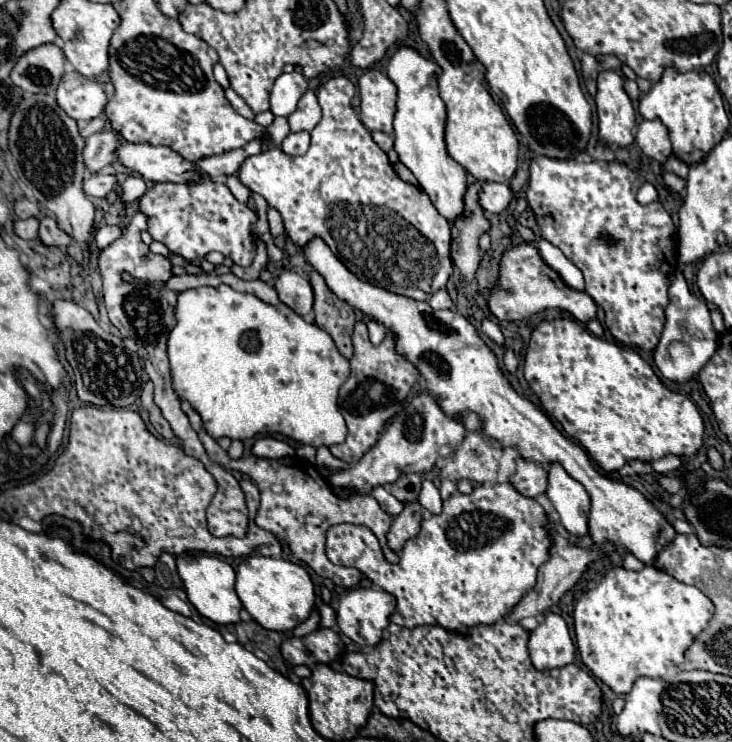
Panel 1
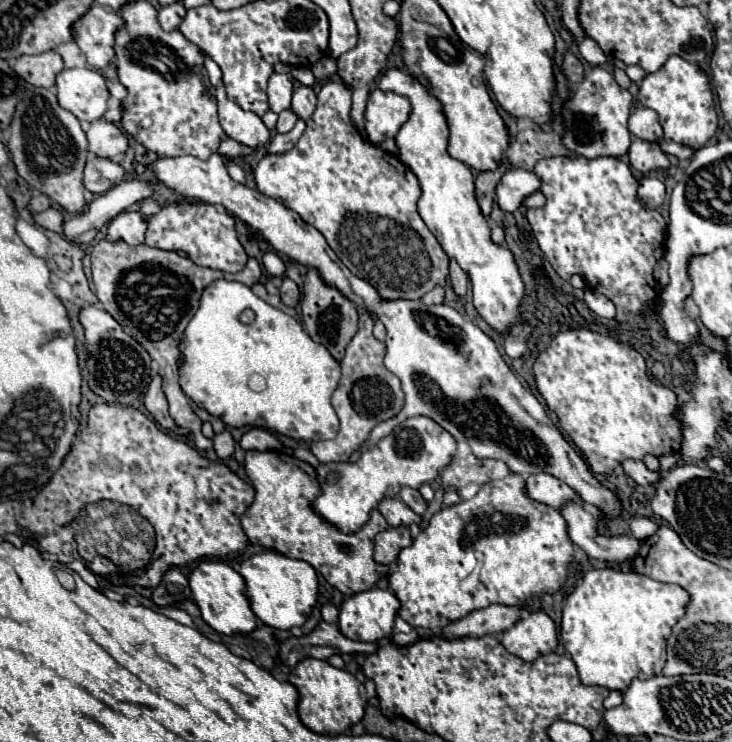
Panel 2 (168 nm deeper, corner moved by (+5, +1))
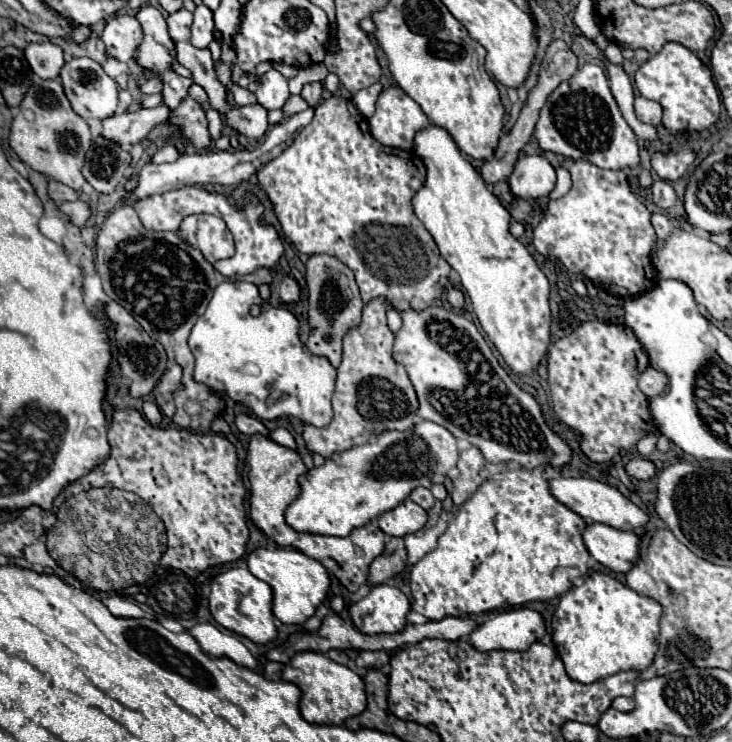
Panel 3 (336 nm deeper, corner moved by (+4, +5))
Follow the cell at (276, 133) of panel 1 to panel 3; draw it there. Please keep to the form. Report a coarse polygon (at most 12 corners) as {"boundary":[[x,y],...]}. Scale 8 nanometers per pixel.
{"boundary":[[291,96],[285,106],[285,118],[303,112],[309,104],[301,96]]}

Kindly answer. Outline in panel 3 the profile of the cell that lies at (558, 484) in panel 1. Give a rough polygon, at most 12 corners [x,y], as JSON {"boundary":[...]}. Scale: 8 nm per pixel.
{"boundary":[[587,524],[589,554],[615,574],[637,562],[639,538]]}

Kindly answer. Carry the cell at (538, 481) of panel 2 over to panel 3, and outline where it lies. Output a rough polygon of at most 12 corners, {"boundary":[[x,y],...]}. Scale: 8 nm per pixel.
{"boundary":[[555,476],[551,492],[585,522],[645,534],[649,516],[617,488]]}

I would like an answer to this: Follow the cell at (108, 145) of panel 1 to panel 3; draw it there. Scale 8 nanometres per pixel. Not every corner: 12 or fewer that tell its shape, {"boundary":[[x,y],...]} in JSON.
{"boundary":[[167,106],[113,114],[103,136],[121,146],[139,144],[171,118]]}

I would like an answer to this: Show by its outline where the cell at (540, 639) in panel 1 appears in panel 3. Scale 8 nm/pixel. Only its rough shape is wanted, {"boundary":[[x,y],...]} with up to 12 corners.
{"boundary":[[529,608],[497,612],[469,634],[479,652],[527,650],[545,636]]}

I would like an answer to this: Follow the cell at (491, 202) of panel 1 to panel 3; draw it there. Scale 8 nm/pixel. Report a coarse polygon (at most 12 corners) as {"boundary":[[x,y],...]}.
{"boundary":[[523,156],[509,176],[519,198],[543,198],[555,188],[545,156]]}

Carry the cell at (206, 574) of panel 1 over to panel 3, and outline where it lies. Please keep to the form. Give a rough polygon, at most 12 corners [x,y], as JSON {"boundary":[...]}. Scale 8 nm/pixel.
{"boundary":[[247,568],[211,582],[209,608],[257,644],[277,638],[273,590]]}

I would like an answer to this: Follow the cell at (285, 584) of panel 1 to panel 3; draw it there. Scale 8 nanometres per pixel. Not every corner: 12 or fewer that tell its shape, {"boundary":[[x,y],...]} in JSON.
{"boundary":[[258,548],[247,564],[273,588],[273,614],[303,624],[327,598],[325,566]]}

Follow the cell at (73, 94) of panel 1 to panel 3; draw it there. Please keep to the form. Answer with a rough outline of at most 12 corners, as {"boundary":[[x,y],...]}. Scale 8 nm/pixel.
{"boundary":[[71,58],[61,80],[83,118],[109,118],[119,86],[91,58]]}

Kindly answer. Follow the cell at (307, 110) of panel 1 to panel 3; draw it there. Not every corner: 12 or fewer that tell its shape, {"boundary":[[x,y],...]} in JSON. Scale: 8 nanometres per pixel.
{"boundary":[[321,82],[303,86],[301,96],[309,106],[317,106],[323,96]]}

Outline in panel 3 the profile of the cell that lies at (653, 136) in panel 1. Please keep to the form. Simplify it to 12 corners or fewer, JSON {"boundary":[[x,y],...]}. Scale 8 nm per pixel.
{"boundary":[[643,96],[635,98],[641,122],[661,124],[661,104]]}

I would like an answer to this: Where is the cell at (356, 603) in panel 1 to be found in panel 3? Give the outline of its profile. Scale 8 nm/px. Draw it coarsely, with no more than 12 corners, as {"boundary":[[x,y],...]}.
{"boundary":[[381,584],[349,608],[363,634],[401,632],[409,598]]}

